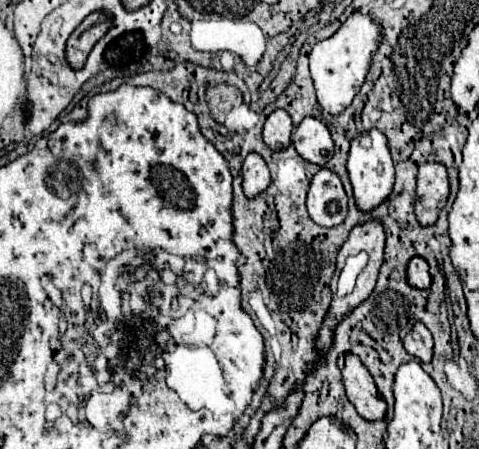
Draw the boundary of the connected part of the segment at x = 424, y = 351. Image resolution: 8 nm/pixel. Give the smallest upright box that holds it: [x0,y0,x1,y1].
[404,322,432,362]

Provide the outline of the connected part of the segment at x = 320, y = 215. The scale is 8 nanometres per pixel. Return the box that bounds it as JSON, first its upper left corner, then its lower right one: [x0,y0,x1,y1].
[306,168,348,228]

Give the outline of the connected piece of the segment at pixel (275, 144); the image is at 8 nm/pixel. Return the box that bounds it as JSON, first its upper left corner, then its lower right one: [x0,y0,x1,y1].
[264,110,292,150]

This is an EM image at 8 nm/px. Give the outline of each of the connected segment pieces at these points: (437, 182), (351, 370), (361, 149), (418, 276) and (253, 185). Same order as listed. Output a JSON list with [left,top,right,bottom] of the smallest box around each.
[[414,162,450,226],[342,354,386,420],[348,130,394,212],[408,256,432,288],[242,154,270,200]]

